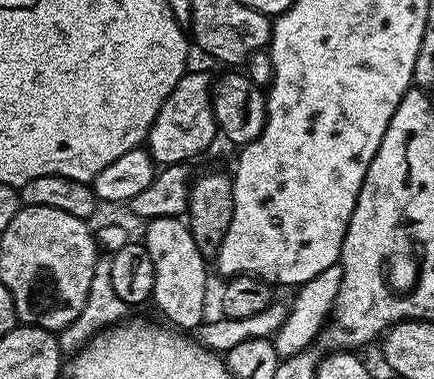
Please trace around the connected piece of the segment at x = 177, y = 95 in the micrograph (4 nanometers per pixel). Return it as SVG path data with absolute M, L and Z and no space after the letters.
M186 72L179 84L163 100L163 108L159 108L159 116L149 129L147 149L154 163L161 166L180 166L188 163L188 158L201 154L218 137L217 121L213 115L213 99L211 97L211 78L205 74Z

